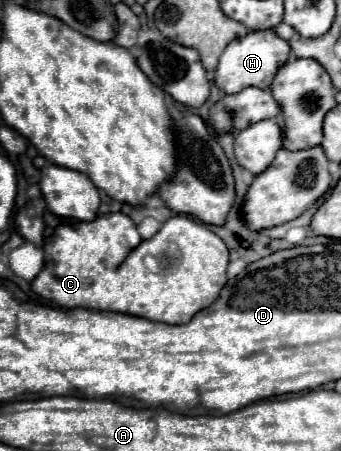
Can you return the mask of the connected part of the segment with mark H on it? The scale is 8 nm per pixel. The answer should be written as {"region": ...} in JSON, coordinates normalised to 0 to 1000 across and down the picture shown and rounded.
{"region":[[[760,67],[760,71],[730,71],[718,84],[683,89],[660,115],[642,129],[642,146],[630,155],[630,191],[654,200],[660,208],[695,208],[713,195],[748,191],[789,200],[806,160],[842,137],[853,120],[848,93],[818,84],[801,67]]]}

